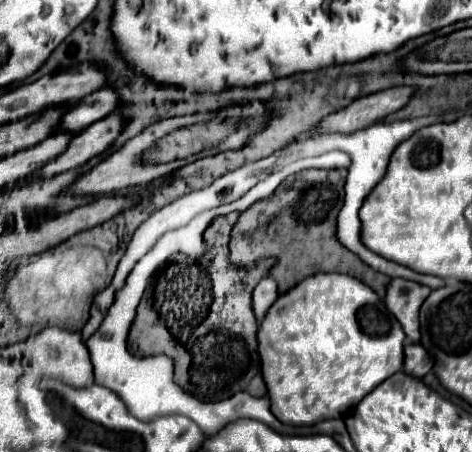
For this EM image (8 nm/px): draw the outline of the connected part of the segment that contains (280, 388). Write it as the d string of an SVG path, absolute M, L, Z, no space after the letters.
M341 273L311 275L285 295L279 295L259 323L257 339L271 411L285 425L311 425L325 417L339 417L347 409L353 409L367 393L397 373L403 365L405 333L401 323L387 311L385 303L371 287Z

